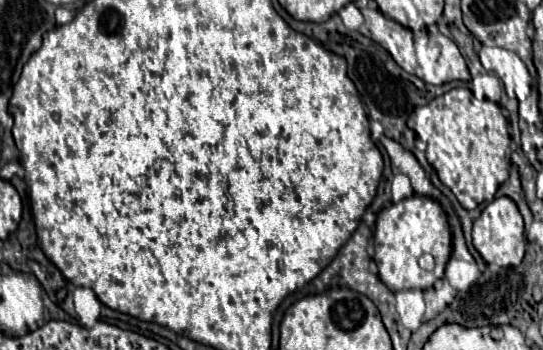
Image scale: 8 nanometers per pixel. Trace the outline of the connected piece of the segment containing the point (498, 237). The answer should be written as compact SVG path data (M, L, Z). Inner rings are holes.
M497 197L491 201L481 215L473 223L473 245L481 253L481 257L487 263L495 263L499 267L515 267L523 261L523 247L527 245L527 239L523 237L523 219L517 211L517 205L509 197Z

